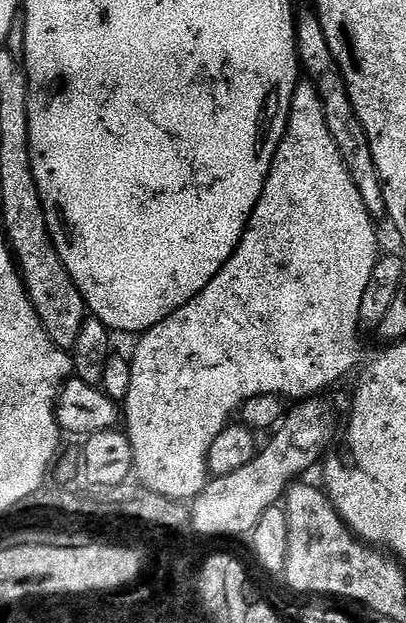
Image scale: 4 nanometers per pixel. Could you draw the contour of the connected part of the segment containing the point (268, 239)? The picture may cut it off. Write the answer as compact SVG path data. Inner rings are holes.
M302 80L294 87L294 98L290 102L290 119L286 121L286 135L278 146L274 162L270 166L270 175L266 178L264 192L252 212L246 231L232 256L222 265L220 272L206 285L201 292L188 304L184 304L172 316L160 320L151 330L137 339L138 347L130 358L132 368L132 384L128 384L128 396L124 403L124 428L132 444L134 458L134 474L143 489L158 494L162 498L174 501L194 499L206 486L209 477L207 456L212 440L231 423L243 403L258 394L273 394L283 399L305 400L326 392L333 382L341 380L358 366L362 358L362 342L358 339L360 323L360 300L364 298L364 288L368 286L368 276L372 276L372 268L380 257L378 251L378 234L374 231L375 223L364 208L364 200L360 200L360 192L356 192L356 184L344 168L344 160L332 140L332 132L328 132L328 124L324 120L324 108L320 104L320 96L310 83Z

